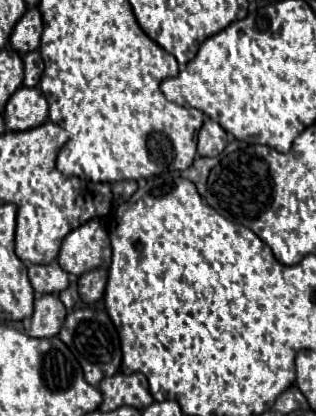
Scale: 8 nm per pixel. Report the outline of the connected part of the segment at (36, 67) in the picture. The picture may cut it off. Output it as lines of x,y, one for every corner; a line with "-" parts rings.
31,51
23,57
23,63
25,63
25,79
23,79
23,85
25,87
37,87
39,79
41,79
41,73
43,73
43,59
39,55
39,51

